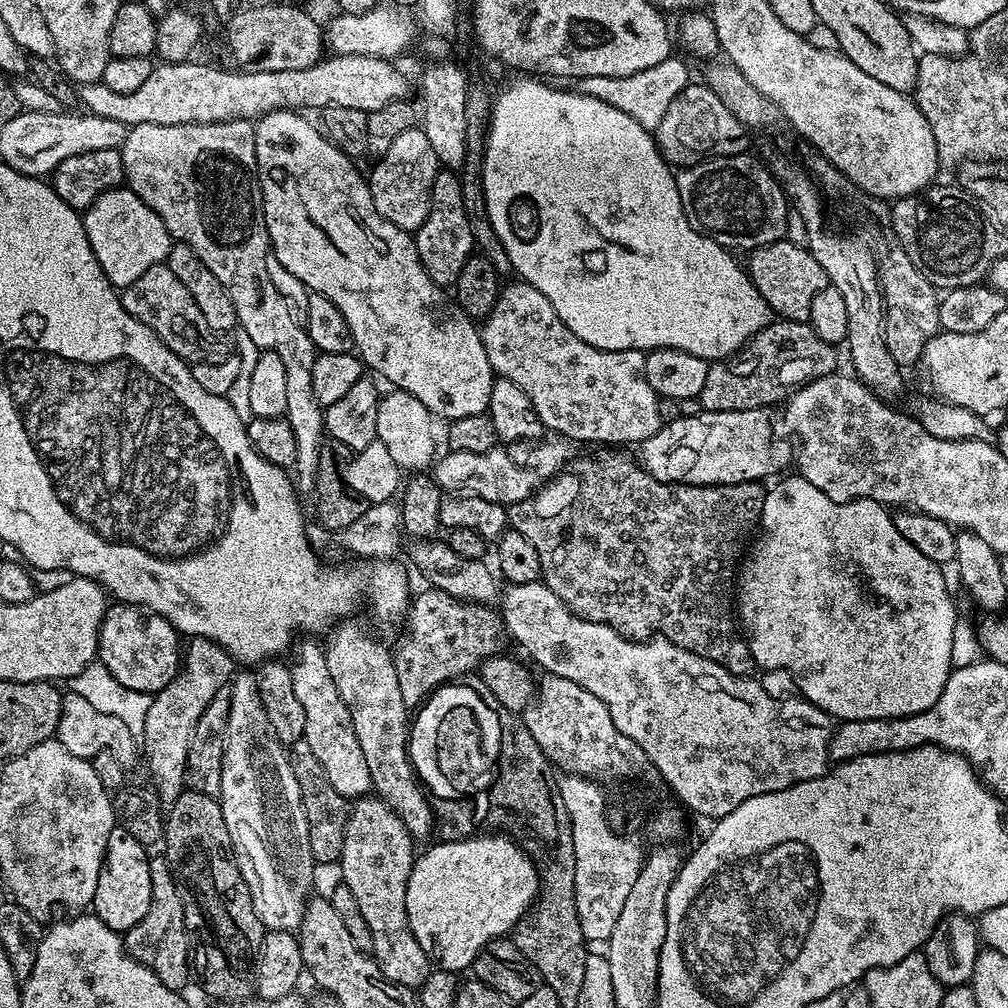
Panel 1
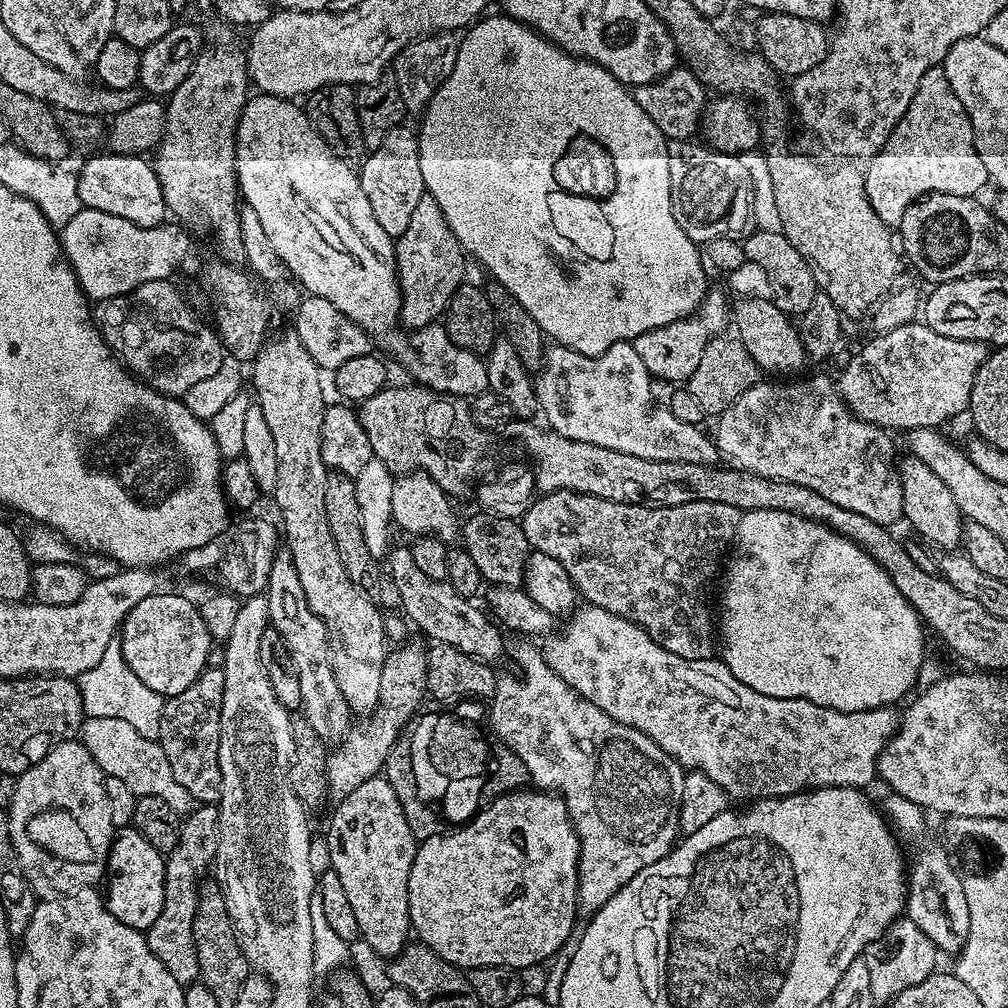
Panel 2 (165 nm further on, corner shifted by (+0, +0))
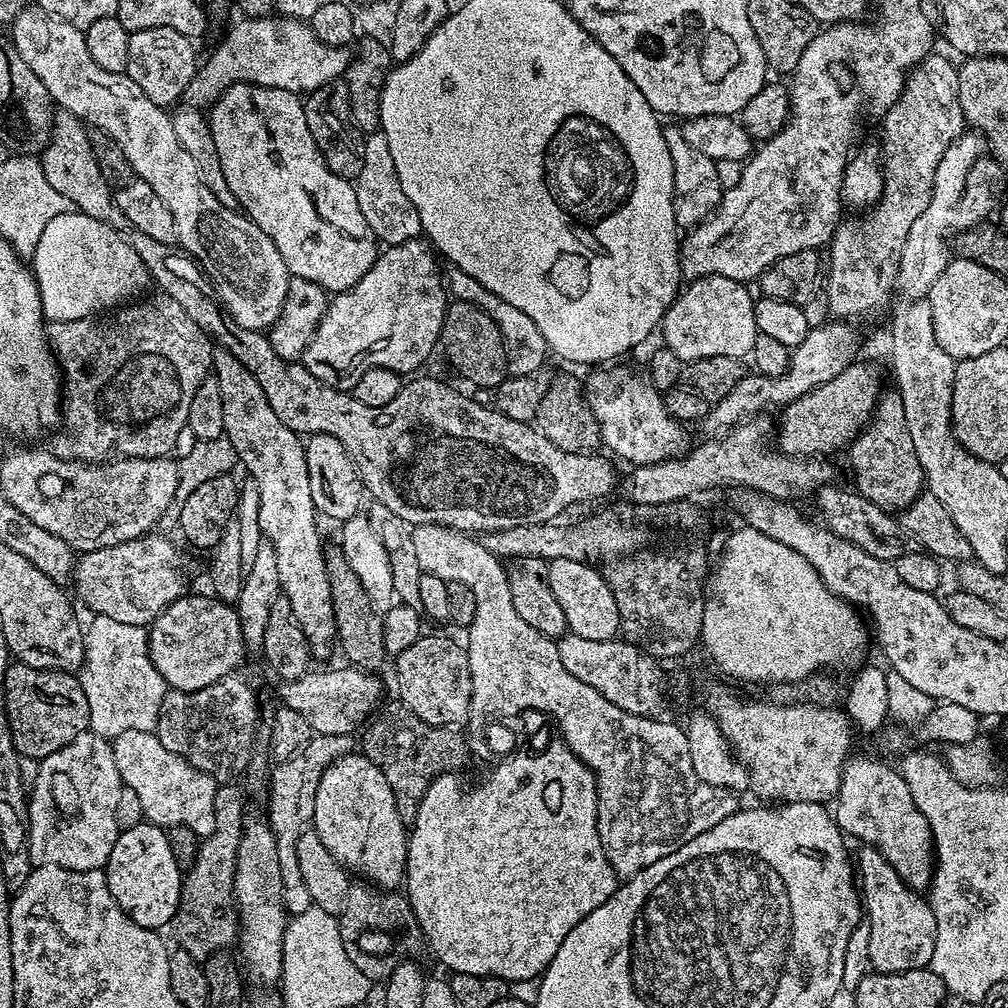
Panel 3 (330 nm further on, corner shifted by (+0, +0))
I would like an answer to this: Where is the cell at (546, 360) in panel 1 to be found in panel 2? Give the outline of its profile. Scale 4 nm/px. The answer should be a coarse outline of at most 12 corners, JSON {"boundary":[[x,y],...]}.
{"boundary":[[631,342],[553,343],[534,376],[547,427],[634,458],[715,465],[694,424],[654,411]]}

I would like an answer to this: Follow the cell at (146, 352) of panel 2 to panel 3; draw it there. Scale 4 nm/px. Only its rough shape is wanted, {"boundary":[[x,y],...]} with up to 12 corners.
{"boundary":[[163,294],[47,325],[65,457],[169,455],[209,336]]}

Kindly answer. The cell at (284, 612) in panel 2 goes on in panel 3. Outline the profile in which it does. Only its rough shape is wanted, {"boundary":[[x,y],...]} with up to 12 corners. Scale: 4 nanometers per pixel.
{"boundary":[[225,348],[224,435],[313,657],[337,643],[305,441]]}

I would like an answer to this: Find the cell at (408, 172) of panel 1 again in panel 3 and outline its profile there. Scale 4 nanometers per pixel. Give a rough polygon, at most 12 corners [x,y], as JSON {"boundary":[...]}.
{"boundary":[[364,141],[358,206],[381,245],[421,235],[390,146]]}

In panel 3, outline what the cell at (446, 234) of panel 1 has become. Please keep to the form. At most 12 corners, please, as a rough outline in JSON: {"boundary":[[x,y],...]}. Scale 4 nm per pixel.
{"boundary":[[424,238],[329,299],[304,368],[420,370],[450,303]]}

